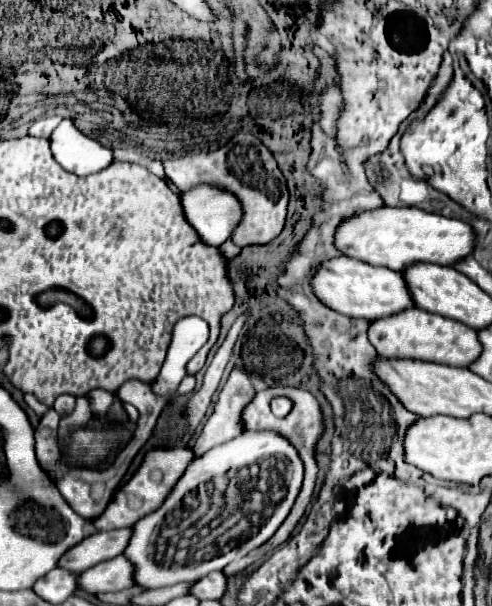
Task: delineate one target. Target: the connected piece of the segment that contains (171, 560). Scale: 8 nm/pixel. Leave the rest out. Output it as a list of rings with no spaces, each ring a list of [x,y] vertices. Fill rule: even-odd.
[[[273,430],[255,434],[243,432],[231,442],[219,444],[211,452],[195,458],[163,506],[133,526],[133,536],[125,550],[125,556],[135,564],[135,582],[145,588],[161,588],[177,582],[199,580],[209,572],[223,570],[229,562],[243,558],[251,550],[265,544],[283,524],[291,512],[291,506],[295,504],[301,482],[303,460],[299,458],[299,452],[295,446],[291,446],[291,442],[287,442],[287,438],[273,434]],[[243,466],[247,466],[251,474],[247,476],[247,494],[241,496],[239,524],[229,530],[225,538],[201,538],[195,526],[203,516],[209,514],[209,508],[213,504],[213,480],[231,470],[241,470]],[[275,484],[281,488],[267,490],[267,486]]]

